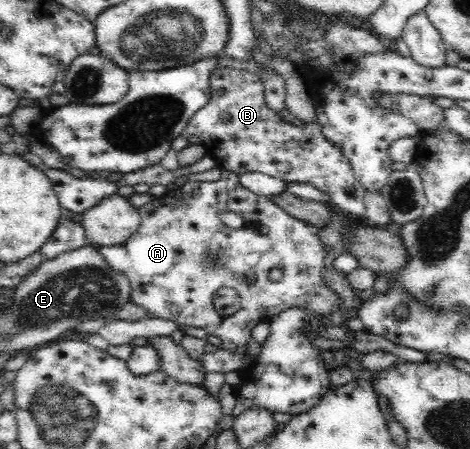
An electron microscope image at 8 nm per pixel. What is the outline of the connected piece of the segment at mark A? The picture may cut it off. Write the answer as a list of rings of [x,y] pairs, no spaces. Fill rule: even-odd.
[[[222,170],[219,181],[204,183],[188,180],[182,187],[170,186],[165,195],[139,207],[138,215],[141,223],[137,233],[133,233],[123,244],[107,247],[87,243],[85,247],[97,251],[99,258],[105,260],[111,269],[127,276],[130,303],[145,309],[147,319],[171,320],[179,327],[201,327],[207,334],[219,337],[219,349],[246,356],[253,328],[264,321],[270,323],[273,317],[289,308],[305,308],[308,311],[310,319],[304,333],[311,339],[318,337],[320,330],[328,326],[327,319],[323,318],[330,318],[334,310],[343,309],[341,297],[324,281],[324,271],[327,269],[325,257],[329,251],[320,240],[321,228],[293,218],[267,196],[250,193],[239,184],[235,173]],[[227,210],[241,215],[243,225],[240,229],[231,229],[219,220],[219,213]],[[273,267],[283,271],[284,277],[279,282],[273,282],[267,276]],[[222,287],[235,289],[241,297],[241,309],[230,317],[221,317],[215,311],[216,293]]]

